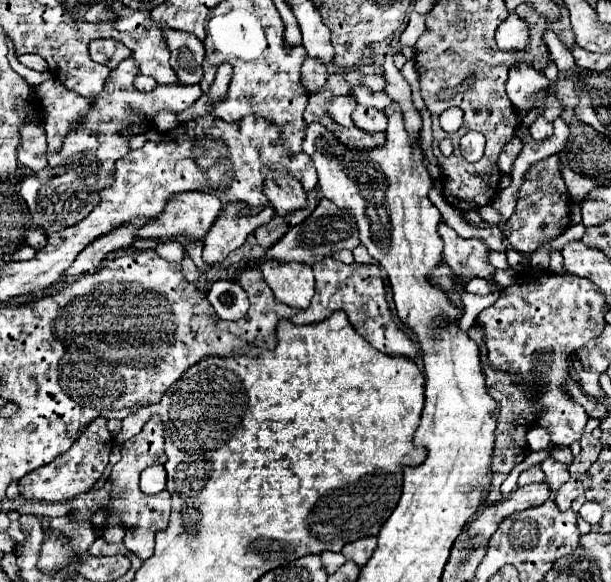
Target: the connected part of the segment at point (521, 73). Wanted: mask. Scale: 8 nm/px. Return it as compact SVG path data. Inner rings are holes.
M515 63L509 69L507 79L507 95L515 109L533 109L543 103L545 89L549 81L547 77L527 63Z

